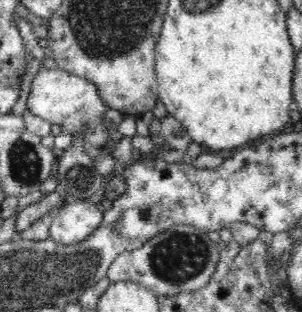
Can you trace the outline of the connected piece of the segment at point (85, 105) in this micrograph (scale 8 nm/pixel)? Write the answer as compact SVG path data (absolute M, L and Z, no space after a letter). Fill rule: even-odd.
M41 66L32 80L26 108L35 116L60 125L67 136L73 136L77 131L89 126L89 133L83 133L85 143L89 142L91 146L103 148L109 138L101 120L102 114L110 109L106 104L107 102L101 100L96 85L89 80L59 68L49 70Z

